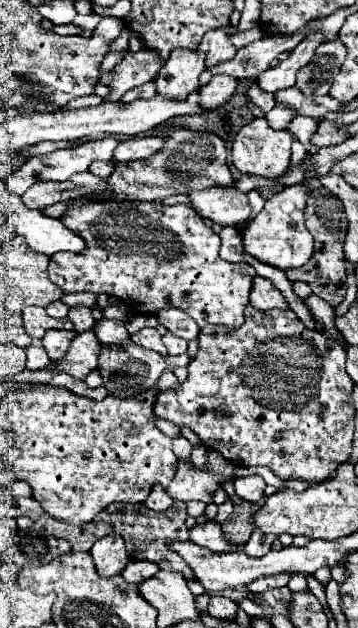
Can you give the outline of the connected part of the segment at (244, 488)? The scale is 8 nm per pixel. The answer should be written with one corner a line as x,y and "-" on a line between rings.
250,475
250,477
238,477
234,479
234,487
236,487
236,495
246,499
246,501
260,501
264,497
264,479
258,475

